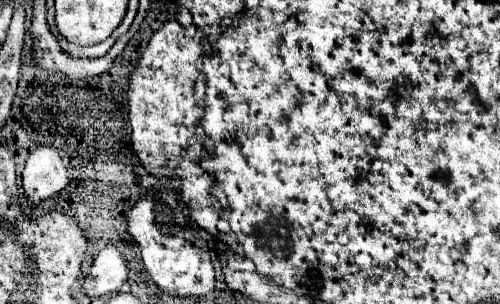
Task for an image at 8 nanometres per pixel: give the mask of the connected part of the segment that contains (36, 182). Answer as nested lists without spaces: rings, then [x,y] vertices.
[[[39,146],[35,152],[31,152],[21,176],[25,194],[33,204],[51,198],[53,194],[67,188],[67,184],[71,184],[59,150],[53,146]]]

